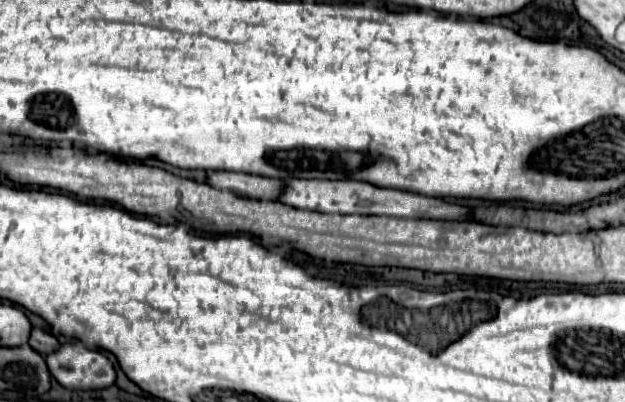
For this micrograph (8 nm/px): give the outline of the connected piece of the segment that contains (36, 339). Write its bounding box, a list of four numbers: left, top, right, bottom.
[28,327,58,355]

